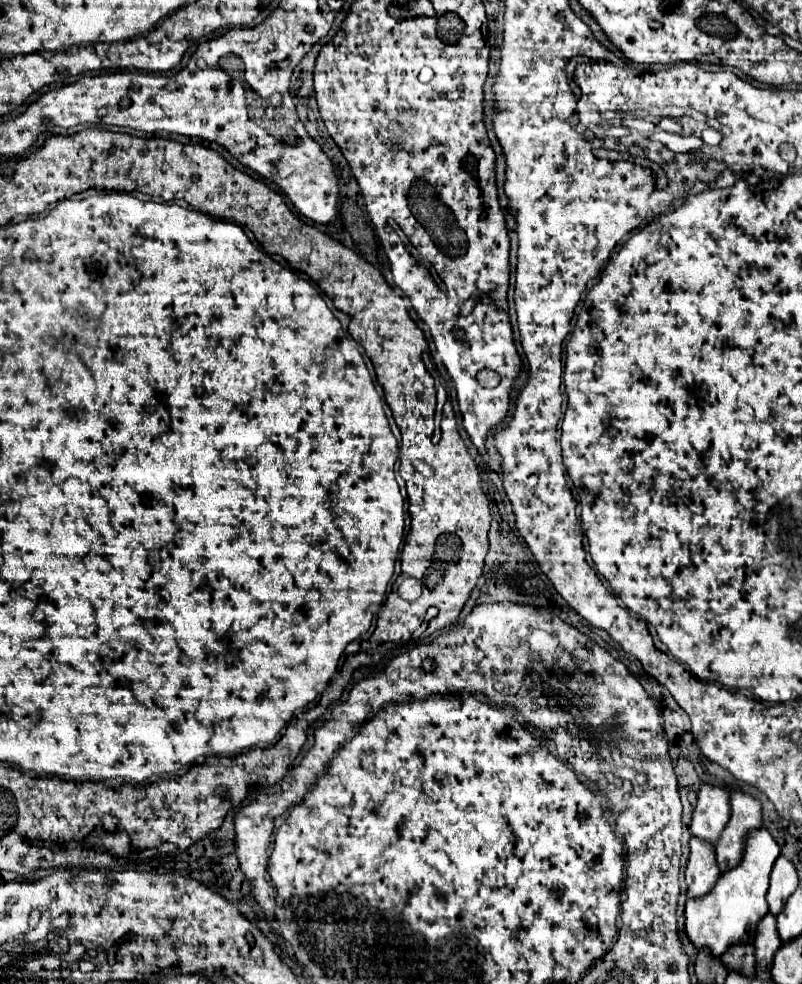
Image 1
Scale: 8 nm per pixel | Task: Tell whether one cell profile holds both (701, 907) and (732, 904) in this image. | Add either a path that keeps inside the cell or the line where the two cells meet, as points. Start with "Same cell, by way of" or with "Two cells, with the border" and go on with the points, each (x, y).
Same cell, by way of (716, 907)

